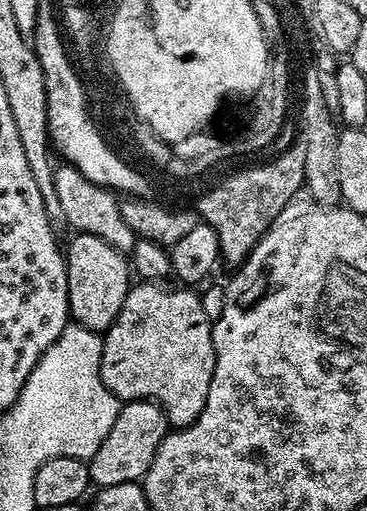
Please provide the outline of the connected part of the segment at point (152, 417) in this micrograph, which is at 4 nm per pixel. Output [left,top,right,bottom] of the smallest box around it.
[88,402,170,488]

